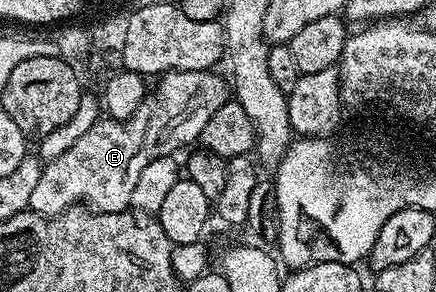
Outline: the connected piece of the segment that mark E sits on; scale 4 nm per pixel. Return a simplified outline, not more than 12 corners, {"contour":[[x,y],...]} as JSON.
{"contour":[[166,72],[43,165],[28,208],[123,212],[154,158],[204,135],[230,88]]}

